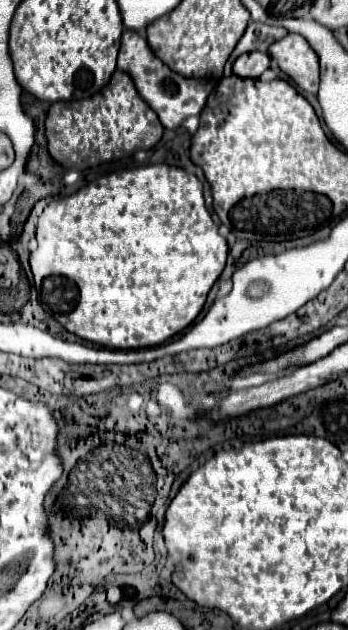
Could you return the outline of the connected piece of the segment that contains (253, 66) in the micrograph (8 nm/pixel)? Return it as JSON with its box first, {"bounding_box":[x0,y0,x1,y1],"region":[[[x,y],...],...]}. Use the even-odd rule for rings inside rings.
{"bounding_box":[233,51,271,77],"region":[[[253,51],[253,53],[241,55],[233,63],[233,71],[239,77],[259,77],[265,69],[269,69],[269,65],[271,65],[271,57],[267,53]]]}

